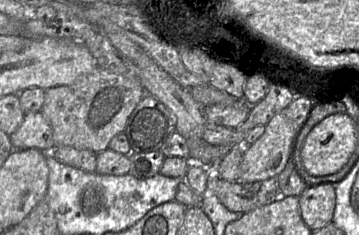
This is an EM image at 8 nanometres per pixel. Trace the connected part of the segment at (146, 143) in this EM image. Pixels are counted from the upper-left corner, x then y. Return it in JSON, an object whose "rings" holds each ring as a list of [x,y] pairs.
{"rings":[[[145,93],[129,115],[123,132],[133,152],[147,152],[159,150],[173,131],[173,113],[156,97]]]}

